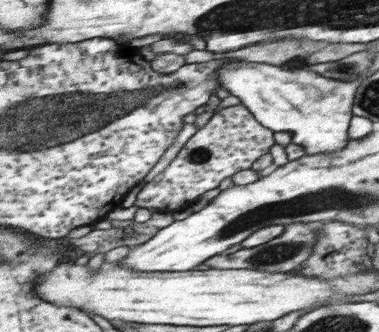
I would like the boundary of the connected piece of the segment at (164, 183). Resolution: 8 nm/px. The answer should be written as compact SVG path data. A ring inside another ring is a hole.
M242 102L225 107L190 137L171 163L139 191L134 204L166 213L184 209L202 194L218 188L226 178L252 168L256 160L270 152L275 142L274 130L258 122Z

